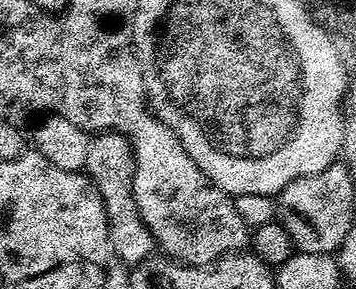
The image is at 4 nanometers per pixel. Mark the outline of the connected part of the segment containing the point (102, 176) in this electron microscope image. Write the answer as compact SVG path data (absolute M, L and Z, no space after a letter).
M108 132L91 136L84 172L102 197L108 219L108 239L112 239L116 255L128 267L139 265L152 256L156 249L154 236L152 231L148 231L134 202L134 151L130 147L130 140L123 133Z

